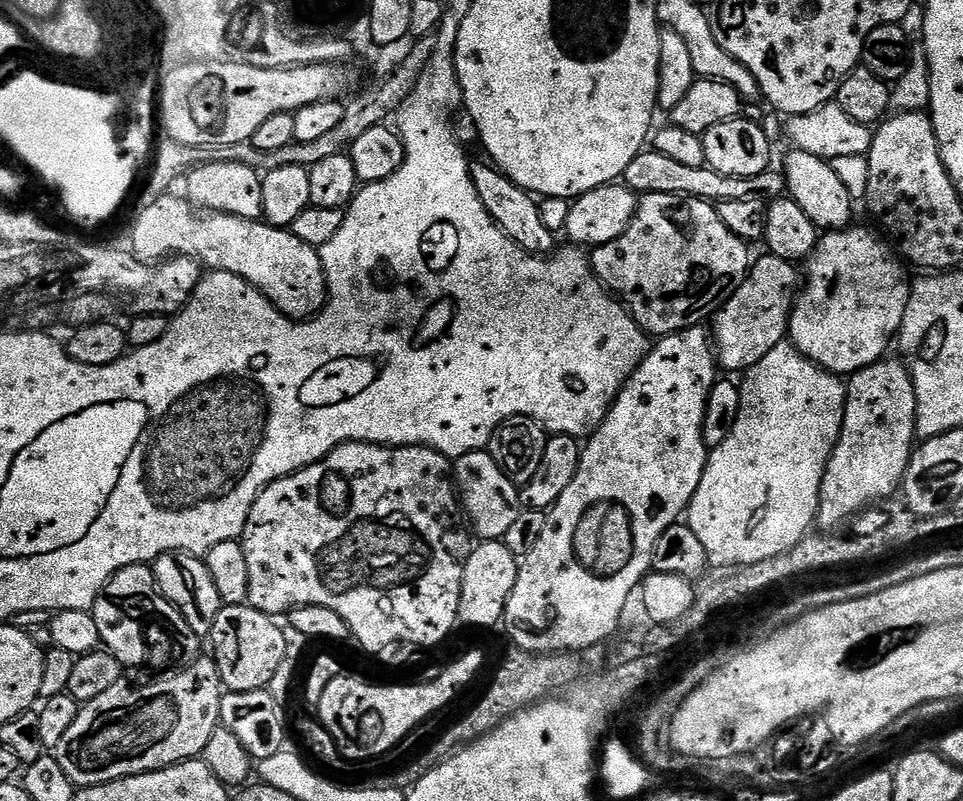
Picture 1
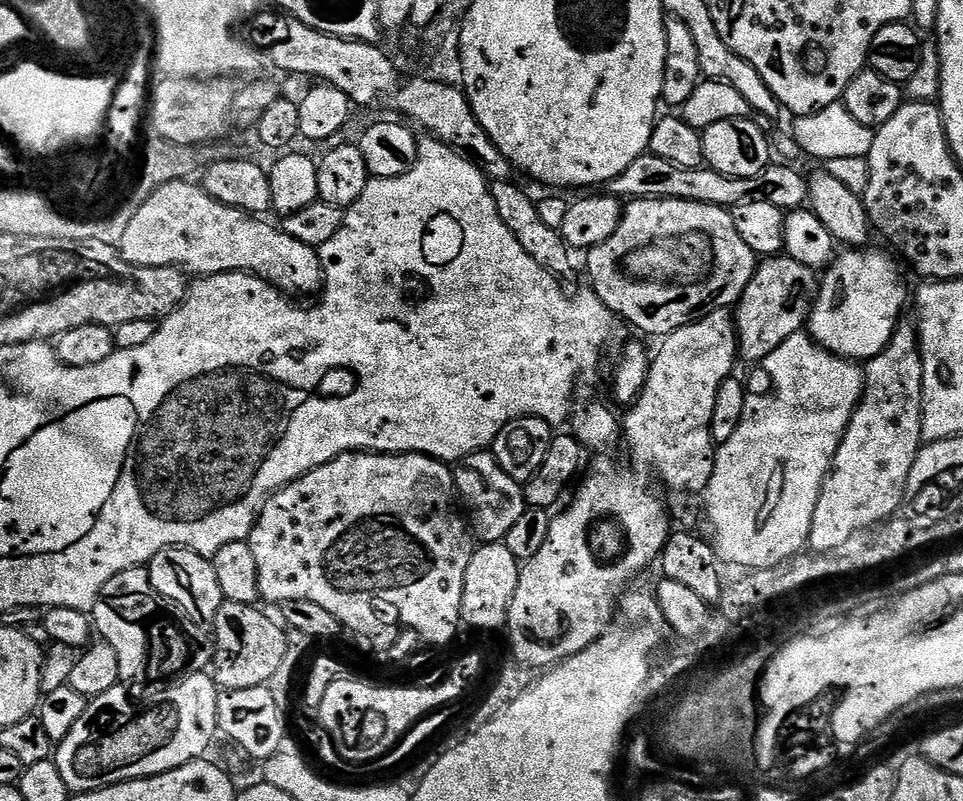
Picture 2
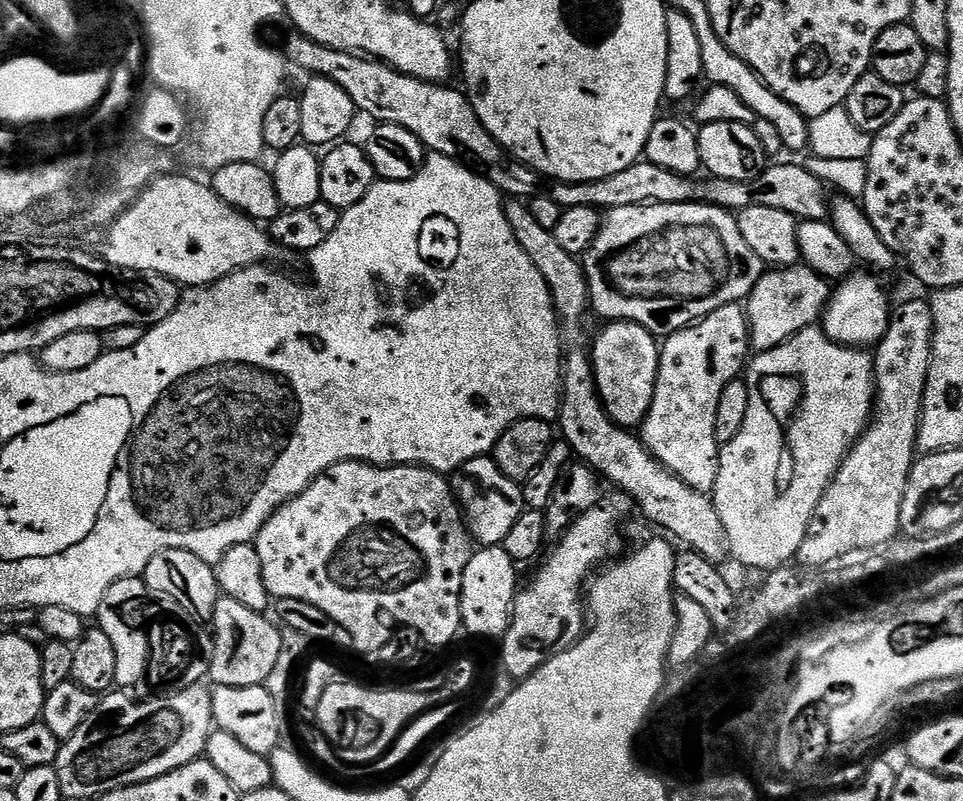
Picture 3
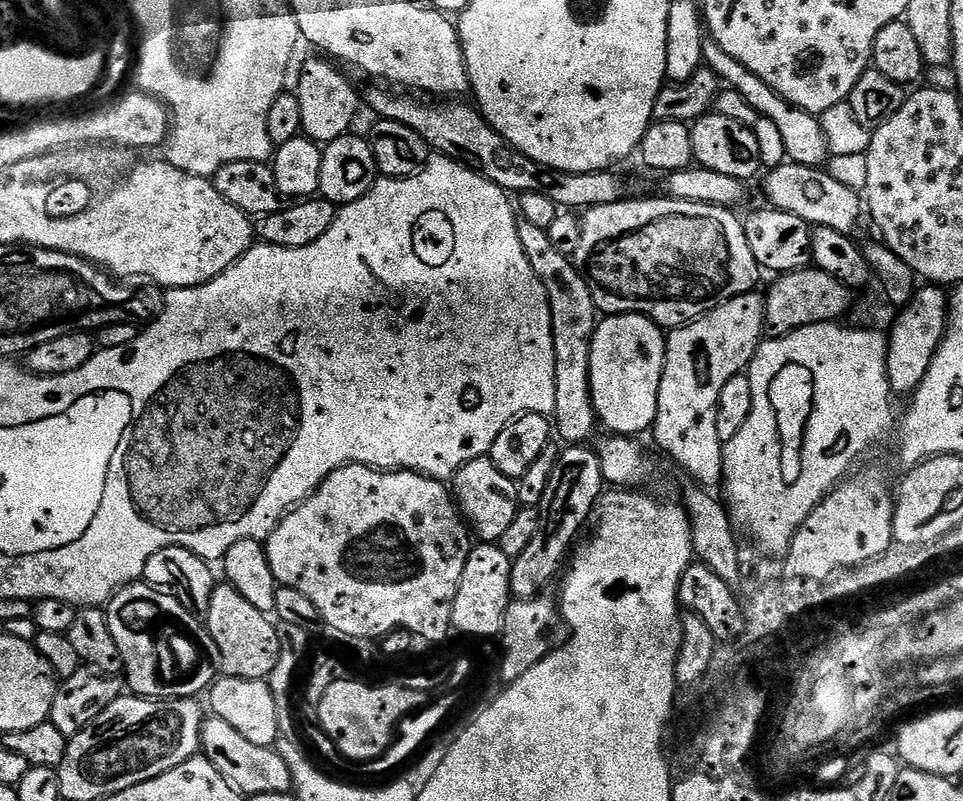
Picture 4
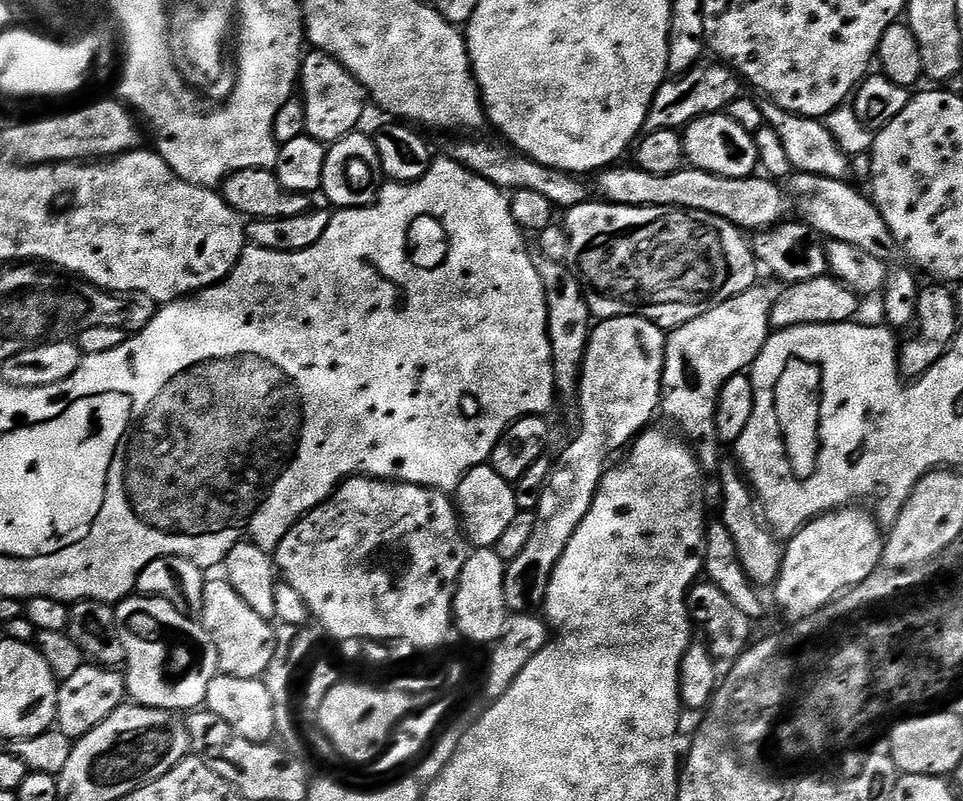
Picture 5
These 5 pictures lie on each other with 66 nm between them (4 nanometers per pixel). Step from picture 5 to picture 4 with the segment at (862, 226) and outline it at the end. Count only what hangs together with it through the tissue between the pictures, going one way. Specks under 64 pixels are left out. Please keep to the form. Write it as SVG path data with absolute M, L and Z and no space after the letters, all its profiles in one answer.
M783 162L768 177L765 175L764 196L771 207L778 212L794 214L816 228L833 228L839 232L855 233L862 216L862 200L848 184L843 184L836 176L824 172L823 167L811 168L801 164Z

